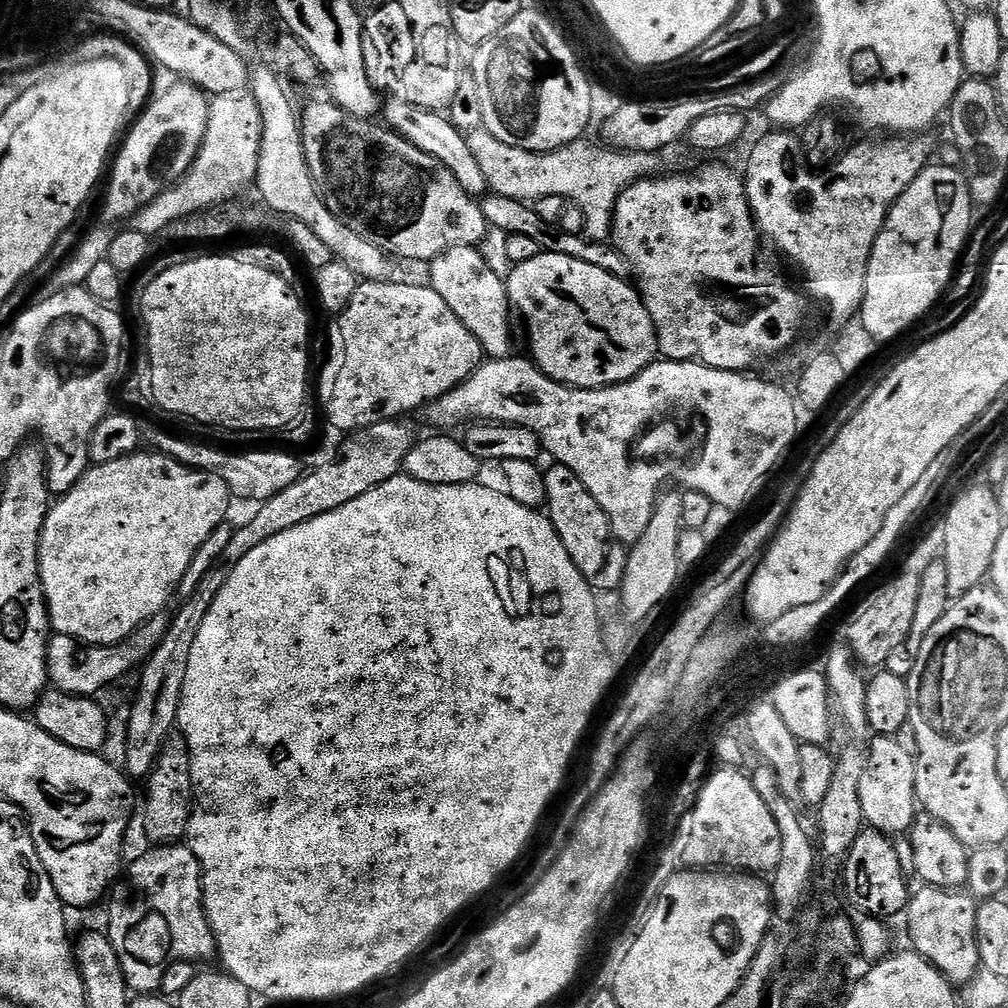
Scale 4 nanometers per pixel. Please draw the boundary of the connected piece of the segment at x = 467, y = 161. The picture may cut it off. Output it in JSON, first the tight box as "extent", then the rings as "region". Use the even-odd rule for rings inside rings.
{"extent":[382,98,489,198],"region":[[[392,98],[389,101],[389,104],[387,101],[382,108],[382,116],[385,116],[383,119],[386,121],[387,127],[399,132],[401,136],[405,136],[411,144],[418,146],[418,150],[430,154],[435,160],[445,164],[450,170],[450,174],[454,174],[454,178],[458,178],[460,185],[470,195],[480,198],[489,191],[488,175],[482,170],[478,158],[474,158],[468,145],[467,135],[457,129],[447,115],[431,108],[414,106],[405,100]]]}

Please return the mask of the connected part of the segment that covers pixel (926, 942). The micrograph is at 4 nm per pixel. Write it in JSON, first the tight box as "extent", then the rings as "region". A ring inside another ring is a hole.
{"extent":[906,886,982,986],"region":[[[920,886],[917,892],[915,889],[911,893],[908,902],[906,917],[908,916],[908,936],[912,939],[912,944],[910,944],[911,951],[917,952],[922,958],[926,958],[926,962],[930,962],[935,966],[953,986],[965,986],[971,983],[976,973],[982,968],[980,947],[976,937],[977,907],[977,901],[963,891],[929,888],[927,886]]]}

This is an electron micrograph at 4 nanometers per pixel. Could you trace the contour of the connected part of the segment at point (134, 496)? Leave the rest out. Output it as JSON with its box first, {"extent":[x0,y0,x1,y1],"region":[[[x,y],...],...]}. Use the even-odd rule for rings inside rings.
{"extent":[40,450,230,648],"region":[[[140,450],[126,458],[118,458],[116,462],[89,467],[84,477],[57,500],[60,501],[57,504],[55,501],[48,509],[48,517],[44,520],[44,529],[40,535],[40,581],[44,587],[44,600],[48,603],[48,619],[51,627],[61,636],[79,640],[84,646],[111,648],[123,644],[149,620],[165,611],[164,607],[171,602],[172,595],[174,597],[177,595],[182,578],[186,570],[190,570],[190,562],[194,562],[202,542],[206,542],[206,538],[210,538],[210,534],[214,534],[214,530],[225,523],[224,515],[228,512],[230,493],[226,482],[213,472],[192,468],[159,451]]]}

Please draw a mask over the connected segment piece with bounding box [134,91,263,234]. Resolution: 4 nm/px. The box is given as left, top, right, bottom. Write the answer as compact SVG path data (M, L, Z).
M247 91L236 93L227 93L224 96L217 96L210 104L210 118L208 119L208 129L204 144L200 148L200 153L196 155L196 160L190 166L190 170L181 180L177 180L172 187L161 192L159 196L152 199L151 204L147 204L140 209L135 217L135 227L141 232L155 234L163 233L174 222L183 216L191 216L193 212L202 212L219 205L221 202L227 202L240 192L249 183L255 181L256 171L259 166L259 150L263 136L262 114L258 108L258 102L253 95Z

